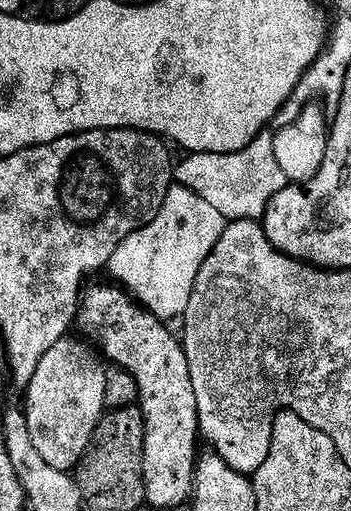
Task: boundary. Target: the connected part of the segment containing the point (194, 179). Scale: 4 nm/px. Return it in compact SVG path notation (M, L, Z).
M268 136L256 138L246 149L233 154L189 153L181 162L179 159L175 163L174 178L179 185L190 188L202 200L208 201L229 221L263 219L270 200L290 186L286 172L282 172L274 156L274 144Z

